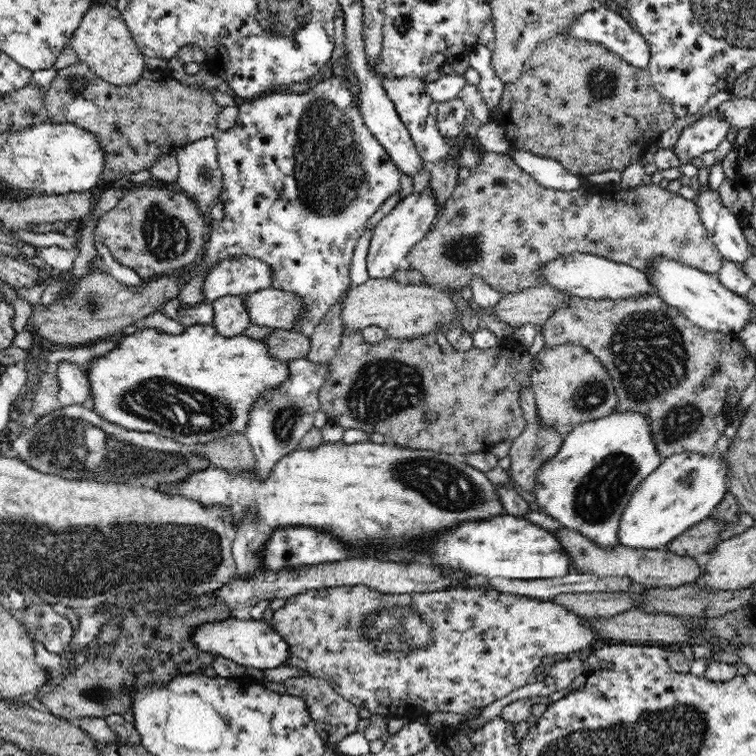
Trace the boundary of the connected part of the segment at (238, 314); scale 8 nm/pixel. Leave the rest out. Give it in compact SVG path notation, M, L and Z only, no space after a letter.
M226 295L211 301L214 311L213 326L220 334L230 338L239 335L250 319L246 312L241 295Z

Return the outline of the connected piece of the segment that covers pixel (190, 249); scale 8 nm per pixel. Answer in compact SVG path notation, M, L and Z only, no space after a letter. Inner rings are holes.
M135 186L98 220L93 233L114 258L132 268L142 279L188 270L204 251L204 226L194 202L174 186L152 188Z

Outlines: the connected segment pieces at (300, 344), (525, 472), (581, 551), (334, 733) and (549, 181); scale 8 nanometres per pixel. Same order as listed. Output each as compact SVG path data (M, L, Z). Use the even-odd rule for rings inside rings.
M272 329L264 342L270 347L270 354L284 361L303 358L310 352L309 336L298 334L292 330Z
M527 388L526 391L523 391L520 407L524 412L525 430L512 440L512 448L510 448L509 454L512 462L510 462L509 470L511 470L516 484L526 488L527 492L534 492L536 484L538 484L540 468L555 460L556 454L560 452L560 446L563 445L564 435L556 431L555 428L541 424L541 416L536 411L536 402L534 394L532 394L532 388Z
M565 527L556 530L553 534L570 551L574 559L574 572L594 576L626 576L636 587L646 589L694 584L701 577L703 563L702 558L699 557L678 556L675 552L665 549L633 549L624 545L616 545L612 550L604 550L593 544L588 537Z
M302 676L288 678L282 683L285 685L288 695L297 695L298 698L303 698L307 702L317 733L324 739L326 747L334 748L341 738L357 731L356 726L361 719L358 715L359 707L344 698L343 695L338 694L327 680Z
M511 148L508 153L522 170L545 188L570 192L580 189L583 184L582 177L570 172L557 160L536 156L518 148Z

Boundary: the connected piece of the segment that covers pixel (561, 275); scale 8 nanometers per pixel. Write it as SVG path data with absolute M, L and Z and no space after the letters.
M572 253L546 264L542 268L546 275L545 284L569 292L572 297L582 299L630 300L632 297L659 296L656 285L648 274L628 263L614 262L612 259L590 253Z

